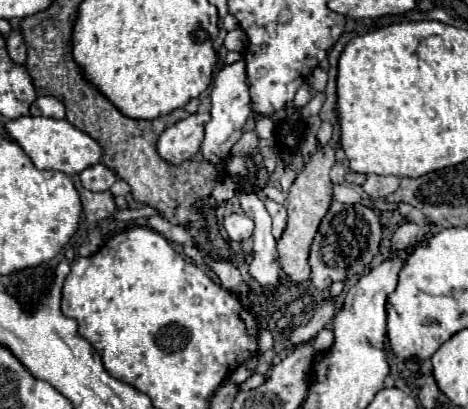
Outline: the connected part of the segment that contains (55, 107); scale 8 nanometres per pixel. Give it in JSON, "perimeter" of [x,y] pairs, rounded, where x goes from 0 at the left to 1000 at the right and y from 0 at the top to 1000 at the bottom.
{"perimeter":[[[81,235],[64,259],[68,284],[103,284],[103,289],[137,289],[137,254],[115,235]]]}

